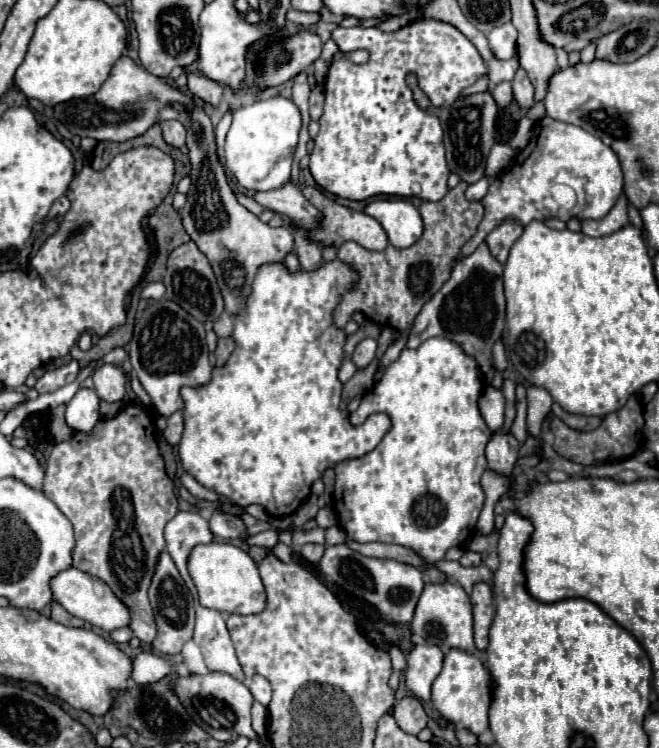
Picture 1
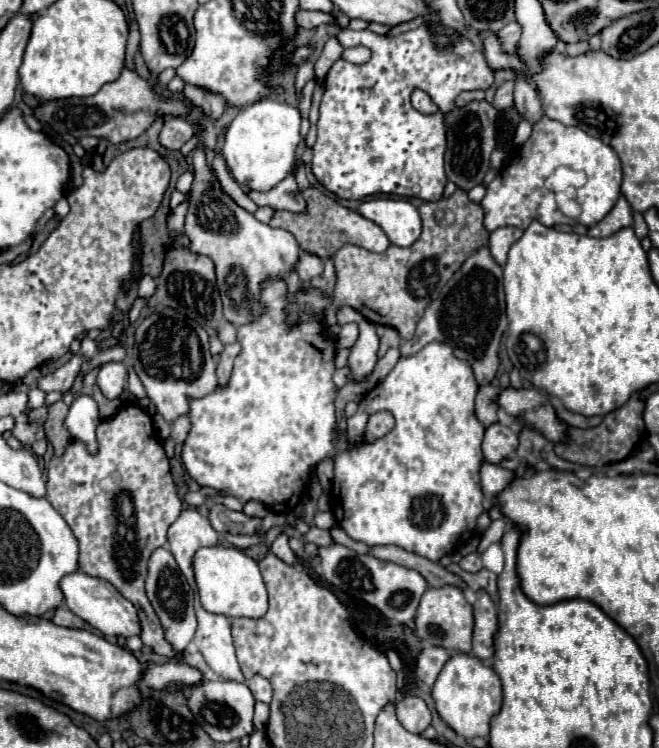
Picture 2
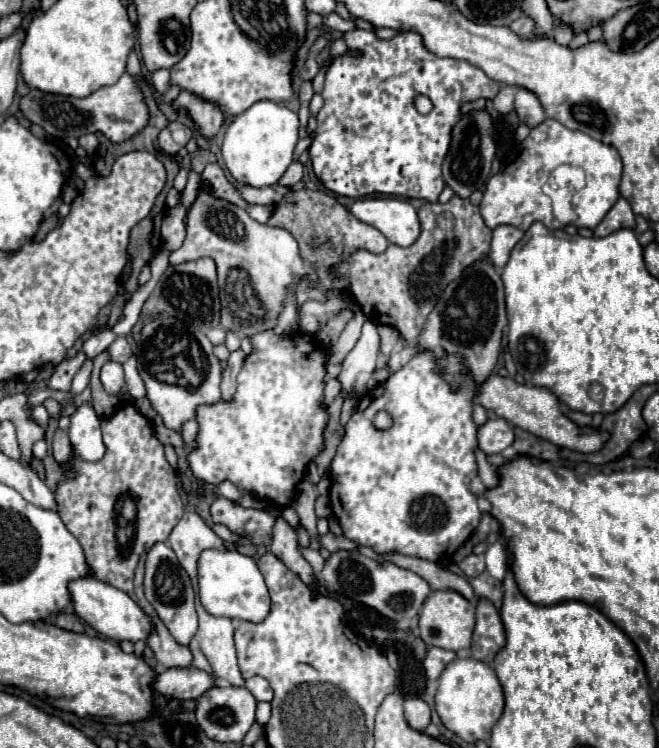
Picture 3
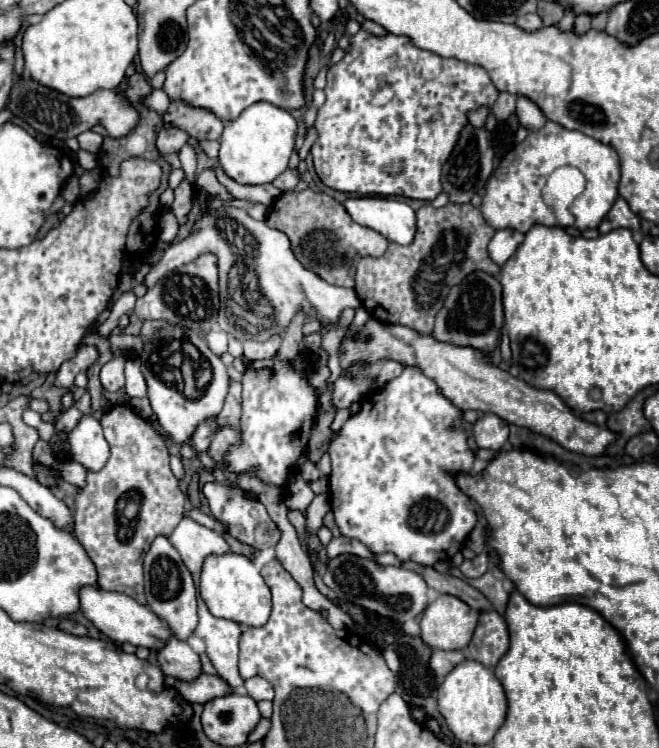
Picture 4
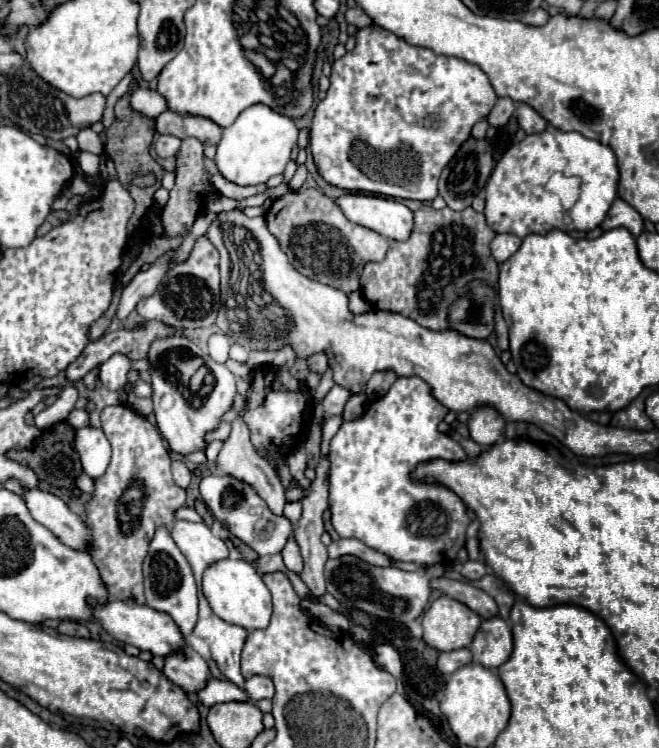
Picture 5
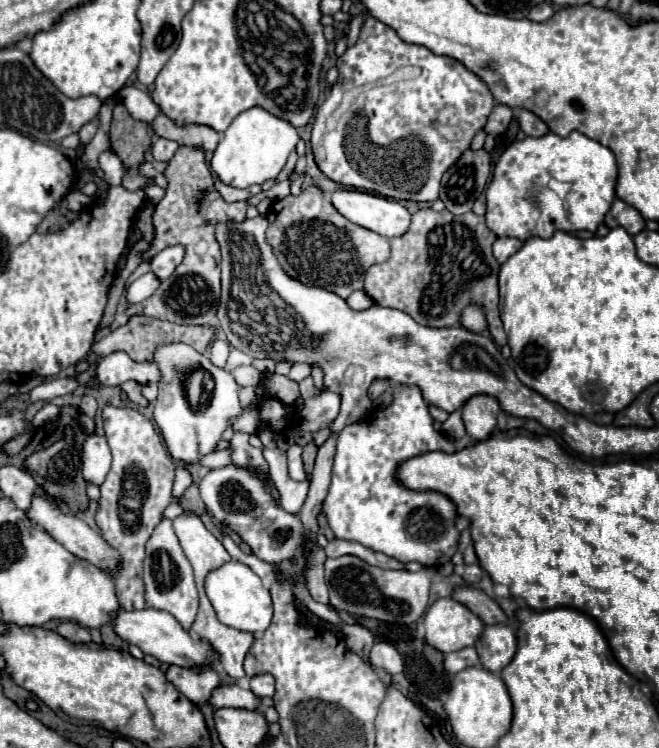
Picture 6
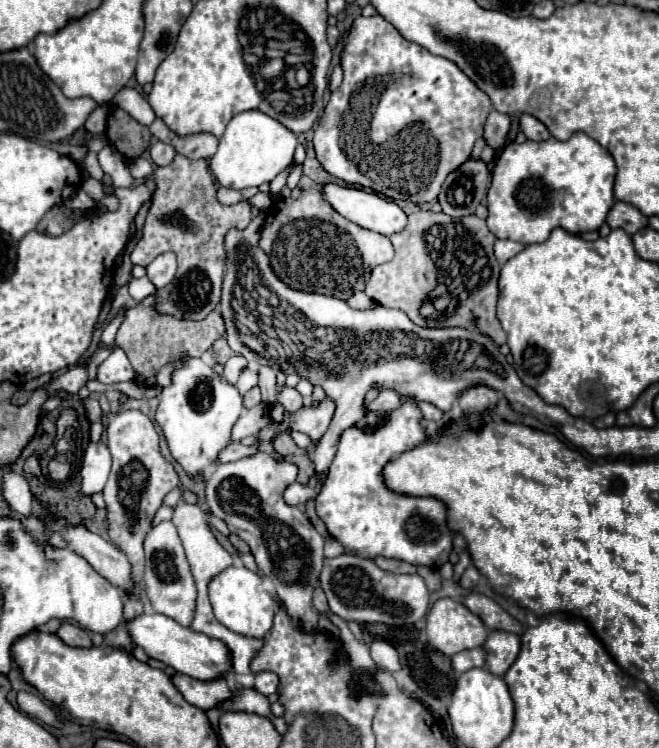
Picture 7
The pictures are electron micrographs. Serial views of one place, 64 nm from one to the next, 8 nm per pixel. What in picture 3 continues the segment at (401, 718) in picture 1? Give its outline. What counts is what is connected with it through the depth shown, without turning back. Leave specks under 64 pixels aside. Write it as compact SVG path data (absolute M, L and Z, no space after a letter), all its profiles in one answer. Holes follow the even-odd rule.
M408 698L404 700L404 718L410 728L424 732L430 724L430 706L420 698Z

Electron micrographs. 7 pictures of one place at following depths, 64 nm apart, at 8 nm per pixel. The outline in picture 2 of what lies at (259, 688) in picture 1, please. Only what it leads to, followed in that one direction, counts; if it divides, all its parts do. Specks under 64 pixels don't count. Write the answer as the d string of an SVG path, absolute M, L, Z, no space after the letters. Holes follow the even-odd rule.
M252 676L252 678L248 680L248 688L252 690L252 694L254 694L256 700L266 702L266 704L272 700L272 686L270 686L270 682L268 682L266 678L262 678L262 676Z

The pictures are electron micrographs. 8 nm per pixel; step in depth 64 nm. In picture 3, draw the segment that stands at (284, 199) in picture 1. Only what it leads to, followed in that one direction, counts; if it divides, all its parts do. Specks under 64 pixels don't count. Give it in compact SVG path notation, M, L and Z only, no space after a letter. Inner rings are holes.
M274 184L274 186L268 186L268 188L240 188L242 196L250 202L250 204L268 204L268 206L276 206L284 200L286 194L292 192L292 188L288 186L280 186L280 184Z

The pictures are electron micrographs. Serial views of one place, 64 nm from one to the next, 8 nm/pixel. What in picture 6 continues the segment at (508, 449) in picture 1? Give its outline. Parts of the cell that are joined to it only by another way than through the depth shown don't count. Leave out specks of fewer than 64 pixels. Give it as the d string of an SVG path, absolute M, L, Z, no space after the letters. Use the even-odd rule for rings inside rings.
M474 396L464 404L462 416L466 424L466 432L474 442L488 440L498 426L500 406L490 396Z

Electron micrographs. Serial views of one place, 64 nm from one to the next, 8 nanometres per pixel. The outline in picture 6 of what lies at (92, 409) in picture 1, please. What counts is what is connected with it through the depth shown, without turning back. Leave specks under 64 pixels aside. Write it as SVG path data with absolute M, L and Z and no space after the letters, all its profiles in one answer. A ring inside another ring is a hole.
M88 434L82 444L82 470L84 478L94 484L102 484L106 474L110 472L112 456L110 448L104 436L100 434Z

